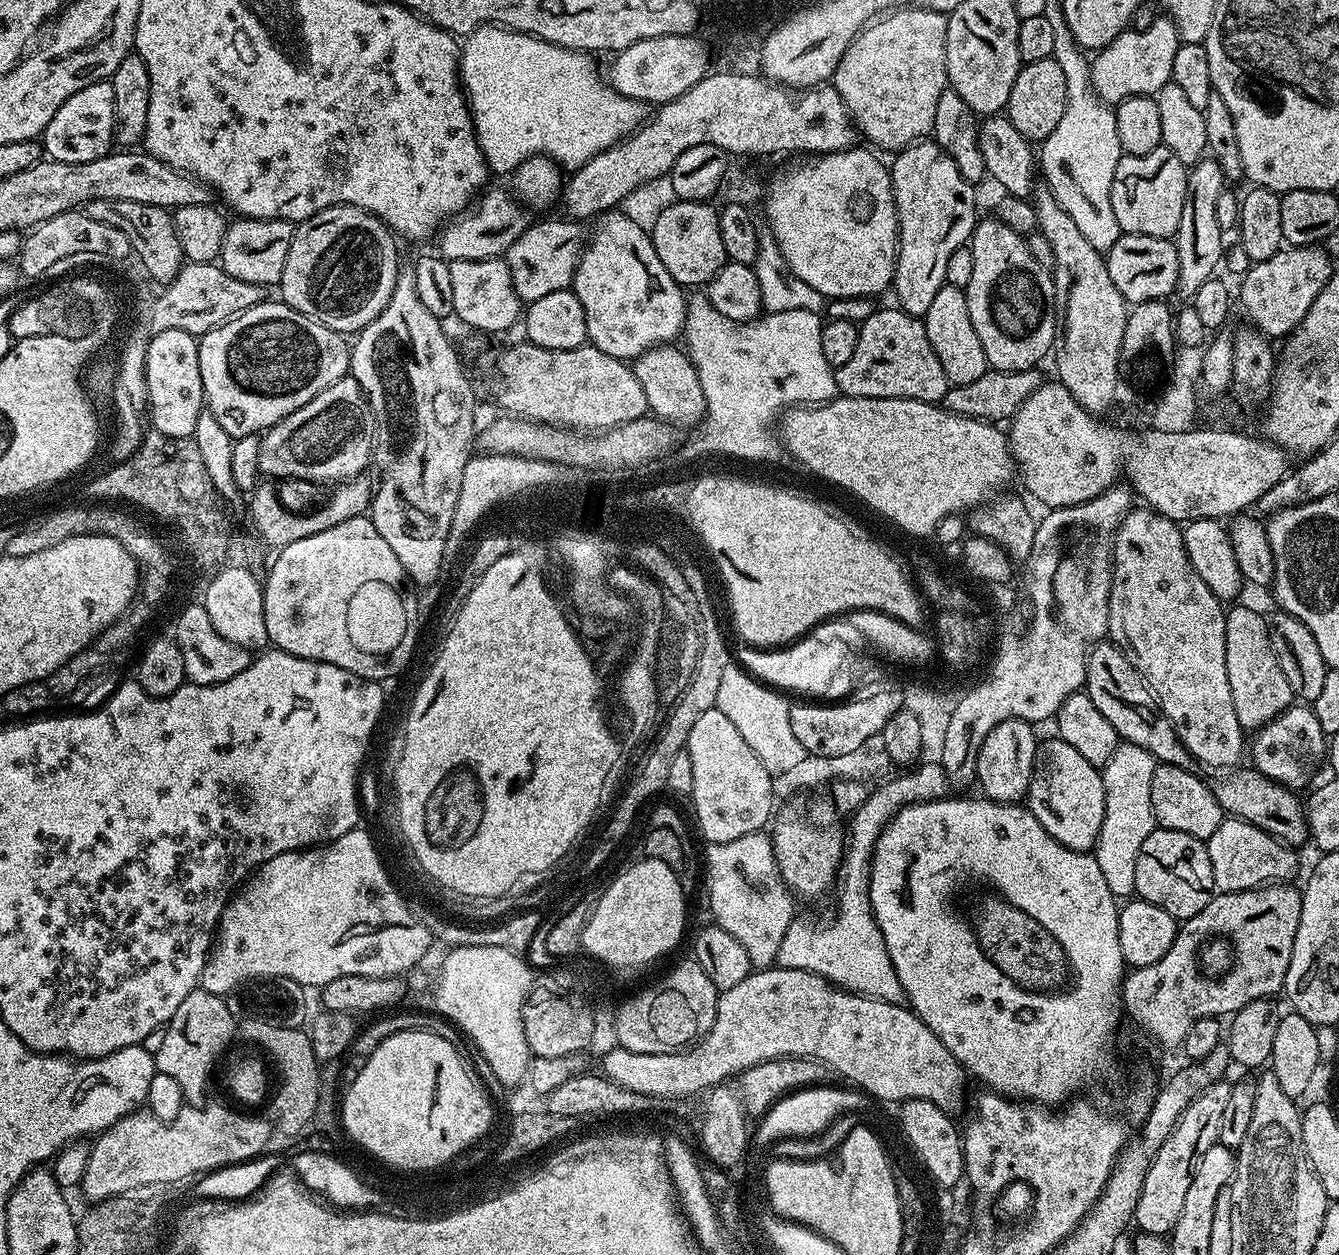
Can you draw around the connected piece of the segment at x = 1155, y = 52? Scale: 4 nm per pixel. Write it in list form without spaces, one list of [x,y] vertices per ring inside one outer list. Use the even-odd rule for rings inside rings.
[[[1164,14],[1157,15],[1150,22],[1150,26],[1126,30],[1114,42],[1099,49],[1091,57],[1094,90],[1105,102],[1113,106],[1131,96],[1155,96],[1172,78],[1174,54],[1178,54],[1181,43],[1174,22]]]

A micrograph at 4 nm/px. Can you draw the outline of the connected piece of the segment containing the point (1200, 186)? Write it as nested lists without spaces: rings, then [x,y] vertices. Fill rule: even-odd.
[[[1205,158],[1191,165],[1188,174],[1186,206],[1182,206],[1182,222],[1178,222],[1178,230],[1174,237],[1180,267],[1176,292],[1184,295],[1184,298],[1193,296],[1198,286],[1202,286],[1202,282],[1213,279],[1217,275],[1216,267],[1224,256],[1225,240],[1218,226],[1218,194],[1222,194],[1225,190],[1224,171],[1222,166],[1218,166],[1216,160]]]

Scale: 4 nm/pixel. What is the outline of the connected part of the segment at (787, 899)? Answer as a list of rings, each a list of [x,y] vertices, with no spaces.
[[[763,831],[742,834],[742,838],[734,838],[734,842],[708,844],[708,904],[712,907],[712,917],[719,928],[726,934],[734,934],[742,946],[746,946],[746,954],[750,958],[753,969],[771,968],[776,964],[778,946],[782,938],[786,938],[786,926],[794,919],[792,912],[793,893],[790,891],[776,865],[776,855],[772,849],[772,837]]]

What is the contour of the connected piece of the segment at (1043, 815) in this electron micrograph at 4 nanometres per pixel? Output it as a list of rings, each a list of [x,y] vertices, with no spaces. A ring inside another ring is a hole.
[[[1041,739],[1036,749],[1026,807],[1059,844],[1075,852],[1091,853],[1102,830],[1106,806],[1104,777],[1101,769],[1090,766],[1090,762],[1086,762],[1070,742],[1051,739]]]

